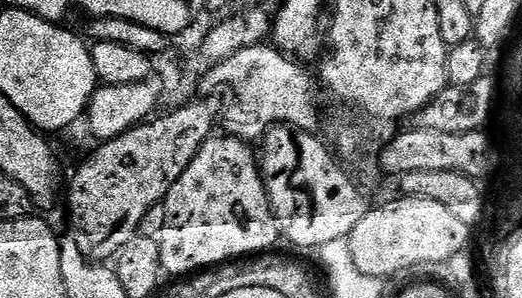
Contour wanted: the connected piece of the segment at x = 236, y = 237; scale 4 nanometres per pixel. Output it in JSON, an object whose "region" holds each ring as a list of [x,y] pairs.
{"region":[[[210,136],[203,144],[203,148],[199,148],[199,152],[195,156],[195,160],[191,160],[191,164],[187,164],[187,172],[183,172],[183,176],[179,176],[179,180],[175,180],[175,184],[171,188],[171,192],[167,192],[163,203],[167,212],[167,221],[163,224],[163,232],[160,236],[161,243],[161,268],[166,275],[181,274],[177,276],[189,276],[194,272],[204,271],[206,268],[217,268],[228,258],[241,258],[244,254],[253,254],[249,256],[257,256],[260,250],[269,250],[276,244],[277,238],[282,237],[280,226],[277,224],[277,217],[273,214],[273,209],[269,203],[269,191],[265,188],[265,179],[263,177],[262,167],[259,165],[258,155],[255,153],[248,141],[237,138],[217,138],[218,136]]]}

